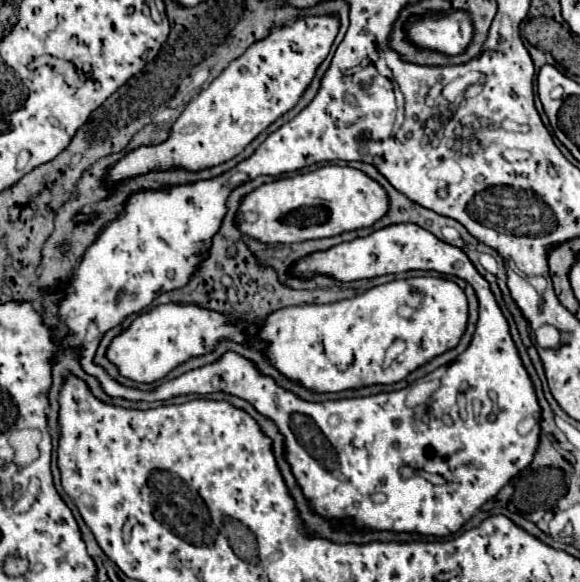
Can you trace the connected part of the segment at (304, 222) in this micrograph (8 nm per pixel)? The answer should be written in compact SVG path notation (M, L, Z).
M325 165L257 187L241 199L235 225L243 235L261 243L299 243L371 227L387 207L389 199L377 181L351 167Z

